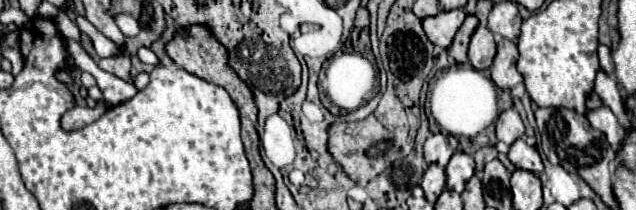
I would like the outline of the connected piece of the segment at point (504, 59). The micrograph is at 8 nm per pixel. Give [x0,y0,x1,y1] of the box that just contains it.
[492,36,524,88]

